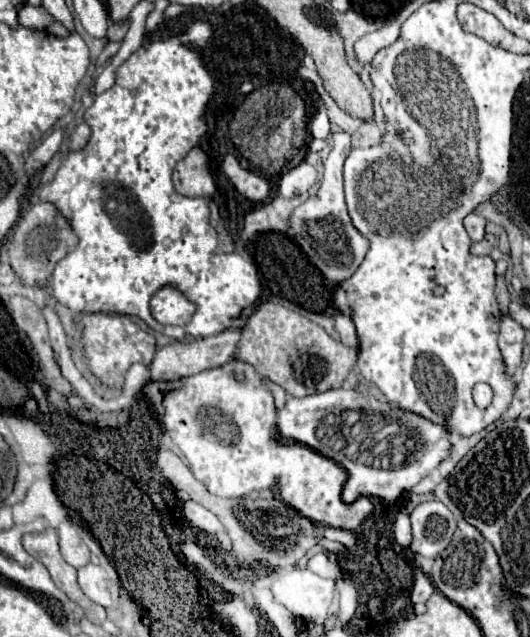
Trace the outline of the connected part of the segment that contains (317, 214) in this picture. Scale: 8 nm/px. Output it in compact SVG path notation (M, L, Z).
M334 133L332 135L332 151L324 163L324 177L318 193L304 201L292 215L292 235L296 243L306 251L310 261L332 281L334 285L340 285L344 279L352 277L360 263L364 261L364 255L368 251L368 239L360 235L346 209L344 201L344 179L342 179L342 165L344 159L350 153L350 135L348 133Z

